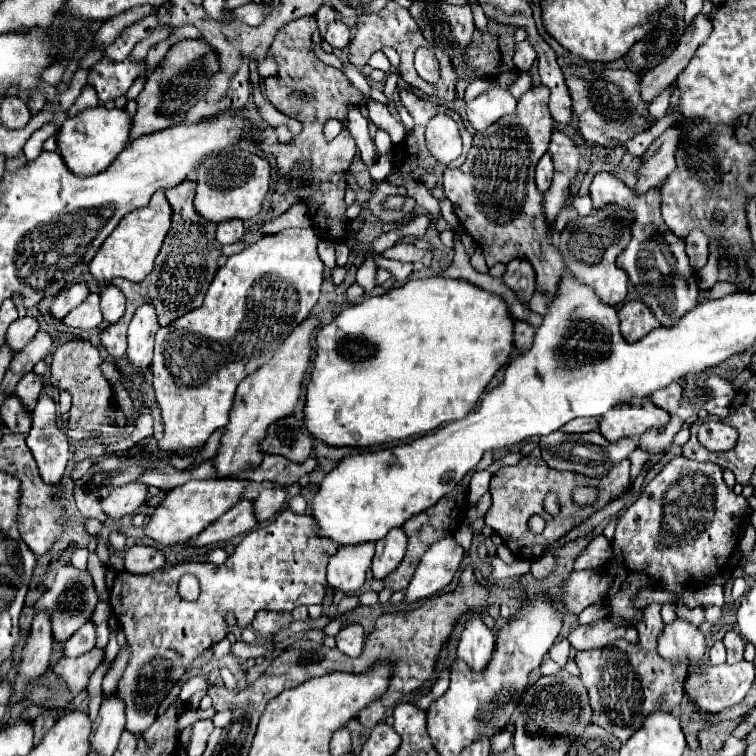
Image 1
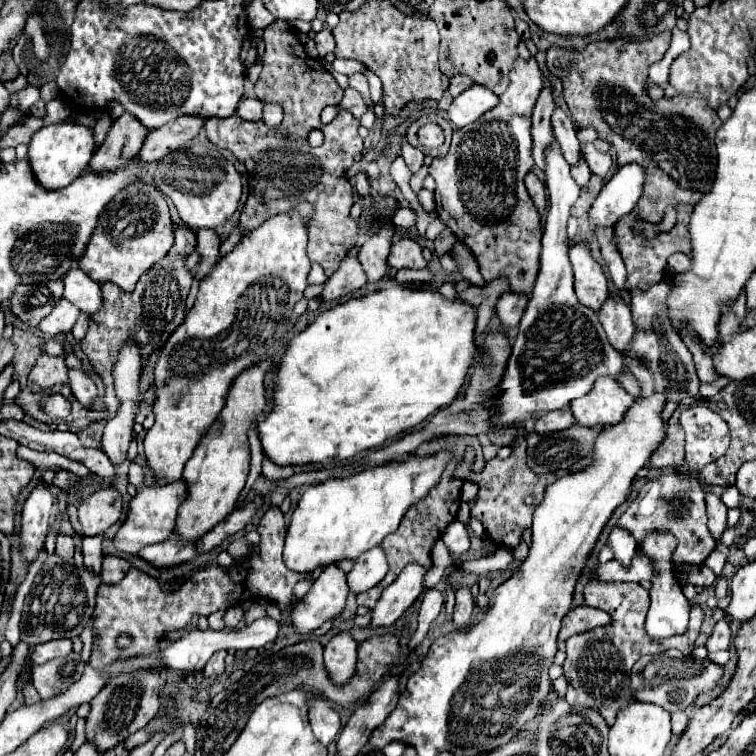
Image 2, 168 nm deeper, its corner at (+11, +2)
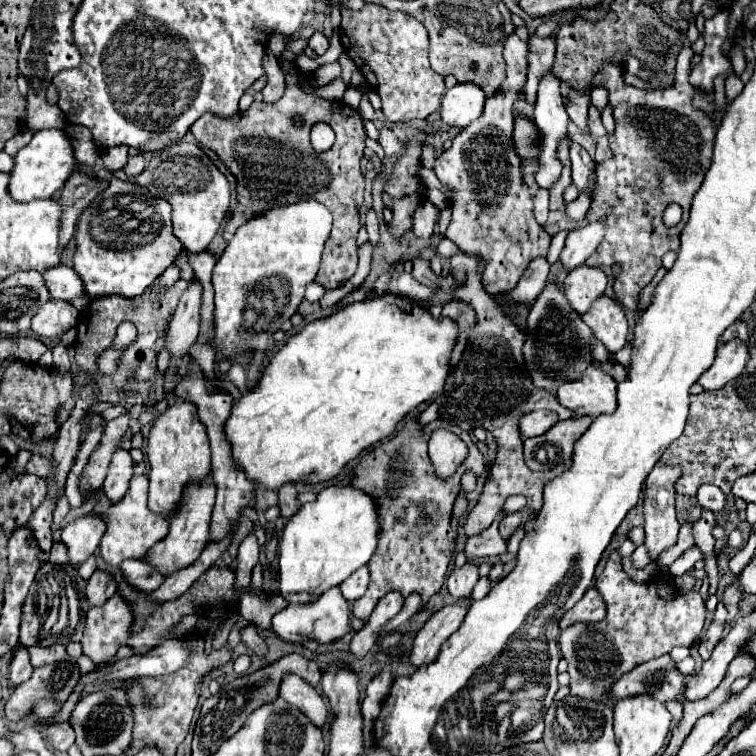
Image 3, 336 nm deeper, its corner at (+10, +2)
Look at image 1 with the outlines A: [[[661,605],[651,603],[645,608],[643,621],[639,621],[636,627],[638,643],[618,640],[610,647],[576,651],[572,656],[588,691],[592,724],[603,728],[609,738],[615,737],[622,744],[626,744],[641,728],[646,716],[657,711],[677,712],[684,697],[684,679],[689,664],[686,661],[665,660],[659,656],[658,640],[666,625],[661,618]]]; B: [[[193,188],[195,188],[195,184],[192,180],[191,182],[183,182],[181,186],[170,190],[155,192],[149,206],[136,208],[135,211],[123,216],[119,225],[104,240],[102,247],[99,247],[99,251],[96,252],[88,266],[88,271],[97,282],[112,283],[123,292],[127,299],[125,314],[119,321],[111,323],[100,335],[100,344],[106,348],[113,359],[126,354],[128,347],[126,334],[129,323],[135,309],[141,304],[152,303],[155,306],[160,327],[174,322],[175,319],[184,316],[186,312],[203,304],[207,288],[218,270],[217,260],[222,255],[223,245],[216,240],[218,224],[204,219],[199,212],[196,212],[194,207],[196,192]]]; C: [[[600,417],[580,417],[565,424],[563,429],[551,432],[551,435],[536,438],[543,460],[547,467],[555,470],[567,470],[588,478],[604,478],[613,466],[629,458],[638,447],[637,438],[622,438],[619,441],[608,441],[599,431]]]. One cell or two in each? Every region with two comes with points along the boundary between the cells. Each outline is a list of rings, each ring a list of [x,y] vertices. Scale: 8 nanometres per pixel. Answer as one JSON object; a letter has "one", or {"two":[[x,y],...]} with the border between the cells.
{"A":"one","B":{"two":[[164,191],[171,209],[170,226],[150,271],[137,282],[119,276],[111,282]]},"C":{"two":[[561,429],[567,432],[597,431]]}}

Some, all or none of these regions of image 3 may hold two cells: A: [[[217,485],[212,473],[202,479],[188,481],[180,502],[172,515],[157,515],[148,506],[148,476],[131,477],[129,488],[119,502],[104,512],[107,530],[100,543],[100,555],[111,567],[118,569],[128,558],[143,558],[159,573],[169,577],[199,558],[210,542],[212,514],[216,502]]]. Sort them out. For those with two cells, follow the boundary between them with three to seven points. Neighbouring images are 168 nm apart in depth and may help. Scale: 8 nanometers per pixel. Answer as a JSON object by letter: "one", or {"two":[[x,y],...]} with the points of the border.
{"A":{"two":[[169,516],[168,532],[148,550],[146,558]]}}

